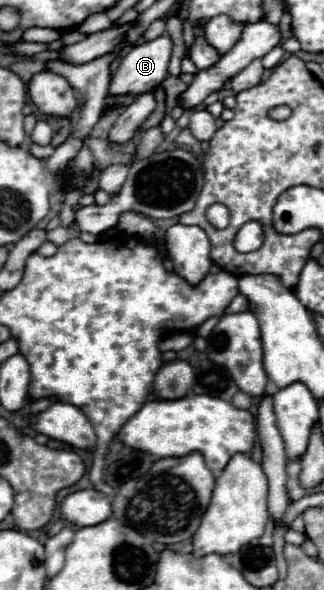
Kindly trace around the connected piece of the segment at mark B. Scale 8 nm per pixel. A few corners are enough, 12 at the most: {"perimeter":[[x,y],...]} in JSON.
{"perimeter":[[170,36],[130,48],[110,96],[140,96],[168,76]]}

